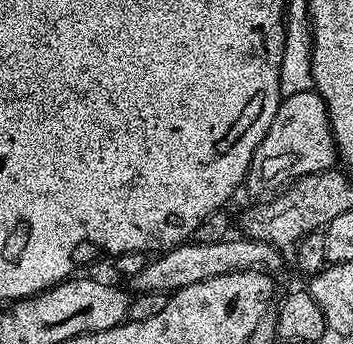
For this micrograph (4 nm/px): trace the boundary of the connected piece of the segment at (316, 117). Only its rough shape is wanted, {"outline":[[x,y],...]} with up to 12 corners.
{"outline":[[313,90],[279,103],[244,188],[254,198],[333,169]]}

